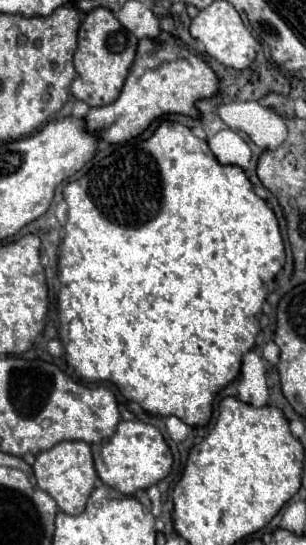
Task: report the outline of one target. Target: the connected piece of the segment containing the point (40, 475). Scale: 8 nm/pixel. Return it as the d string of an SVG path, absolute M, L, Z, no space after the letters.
M62 441L54 445L52 449L38 453L36 461L32 465L36 483L42 491L46 491L58 507L68 515L80 515L86 507L86 501L94 489L96 483L96 471L92 463L92 451L90 445L84 441Z

